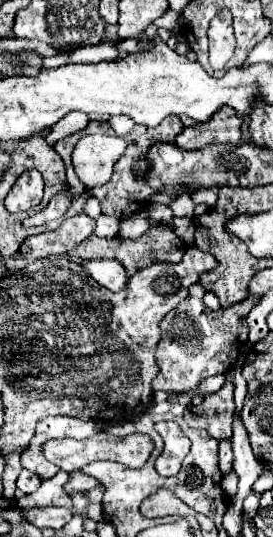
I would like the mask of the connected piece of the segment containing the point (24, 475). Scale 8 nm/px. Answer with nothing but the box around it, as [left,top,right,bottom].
[16,469,40,493]

